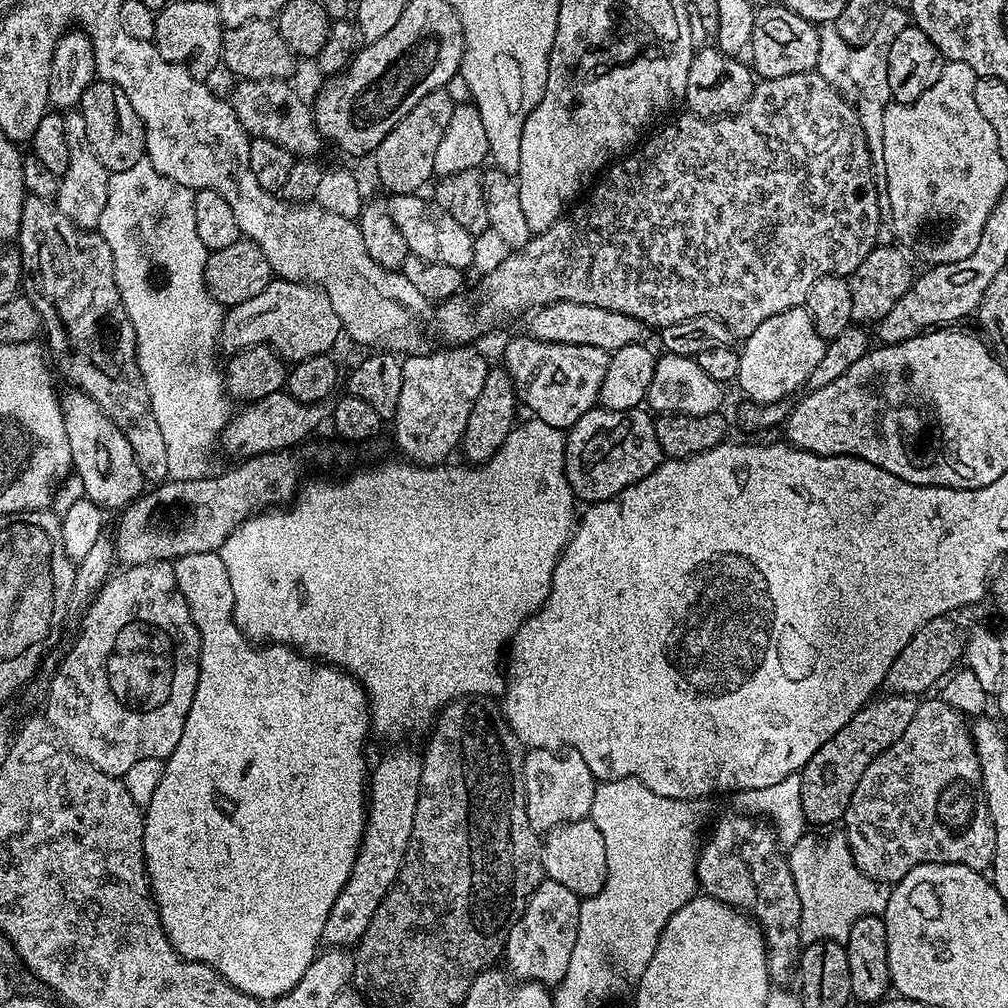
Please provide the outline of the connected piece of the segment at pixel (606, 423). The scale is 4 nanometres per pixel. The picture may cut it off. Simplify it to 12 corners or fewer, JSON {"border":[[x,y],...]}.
{"border":[[595,406],[567,429],[577,501],[613,500],[656,471],[640,408]]}

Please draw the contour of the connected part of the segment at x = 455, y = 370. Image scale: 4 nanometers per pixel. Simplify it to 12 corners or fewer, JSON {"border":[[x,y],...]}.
{"border":[[472,346],[403,361],[405,461],[461,447],[489,361]]}

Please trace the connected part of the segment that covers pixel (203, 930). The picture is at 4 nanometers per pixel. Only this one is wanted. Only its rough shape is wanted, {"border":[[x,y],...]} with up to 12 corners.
{"border":[[176,570],[194,702],[144,812],[179,956],[275,1001],[364,834],[350,672]]}

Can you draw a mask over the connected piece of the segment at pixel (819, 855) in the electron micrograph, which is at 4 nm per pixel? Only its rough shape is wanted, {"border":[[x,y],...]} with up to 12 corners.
{"border":[[806,834],[787,853],[801,941],[847,941],[889,889],[843,834]]}

